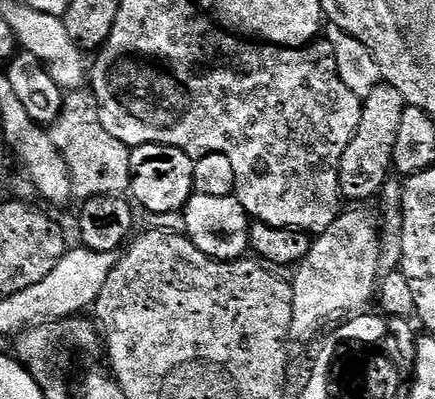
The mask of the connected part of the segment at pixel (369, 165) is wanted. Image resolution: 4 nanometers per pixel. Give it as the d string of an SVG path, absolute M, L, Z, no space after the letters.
M380 84L361 104L359 128L347 144L347 152L343 152L343 160L339 168L339 184L342 199L353 204L365 204L368 198L376 199L386 182L391 178L393 170L393 153L395 152L395 136L399 136L399 124L403 121L406 104L403 96L399 96L399 88L388 84Z

